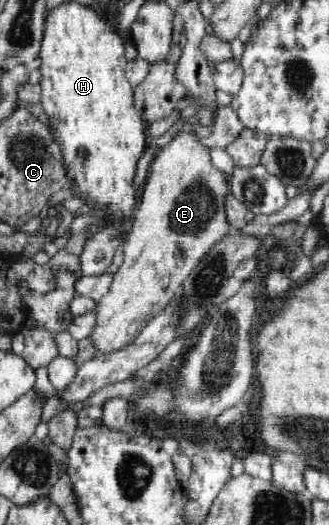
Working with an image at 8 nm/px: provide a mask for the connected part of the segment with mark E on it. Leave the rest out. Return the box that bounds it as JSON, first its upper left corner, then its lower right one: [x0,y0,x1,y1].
[91,130,233,354]

